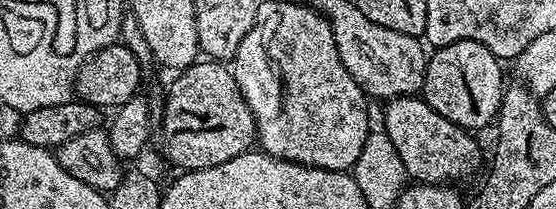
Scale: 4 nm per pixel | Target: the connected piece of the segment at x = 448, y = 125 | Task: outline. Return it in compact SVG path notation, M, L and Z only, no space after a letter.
M410 96L408 98L390 98L384 103L385 126L383 132L395 144L395 152L399 152L402 171L409 174L414 183L417 184L458 184L464 178L469 178L481 166L481 150L472 133L456 126L451 120L439 116L435 108L426 104L424 97Z

